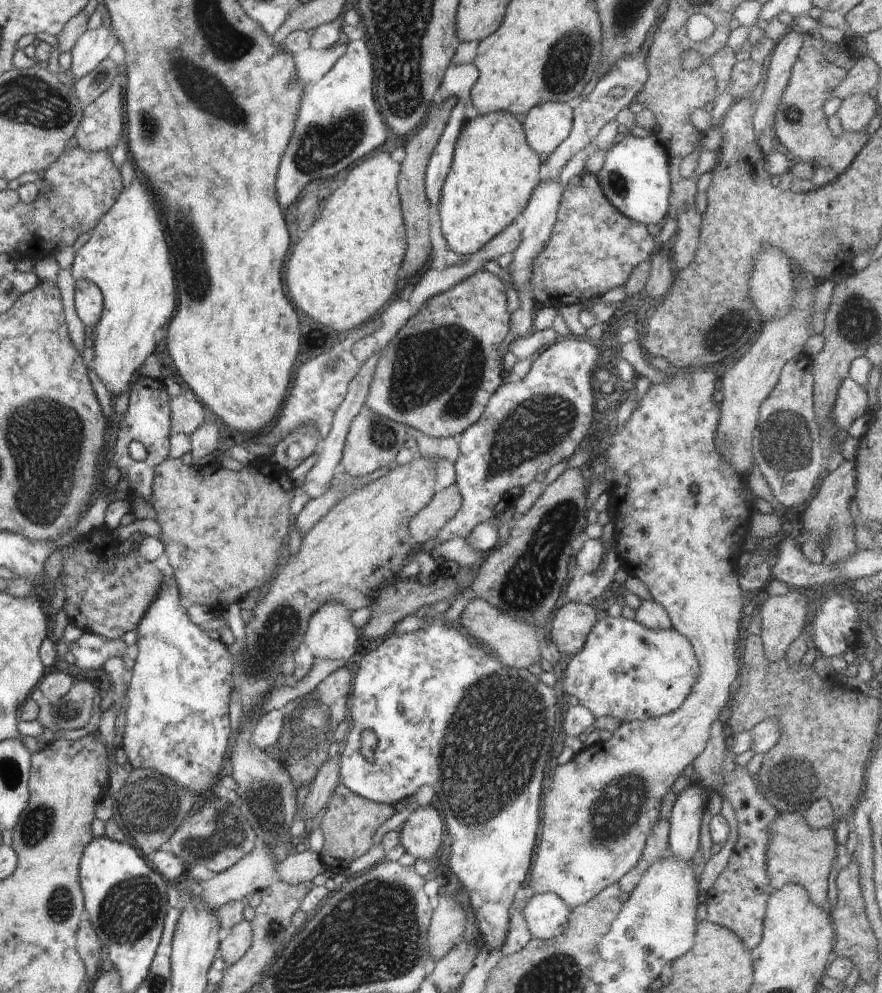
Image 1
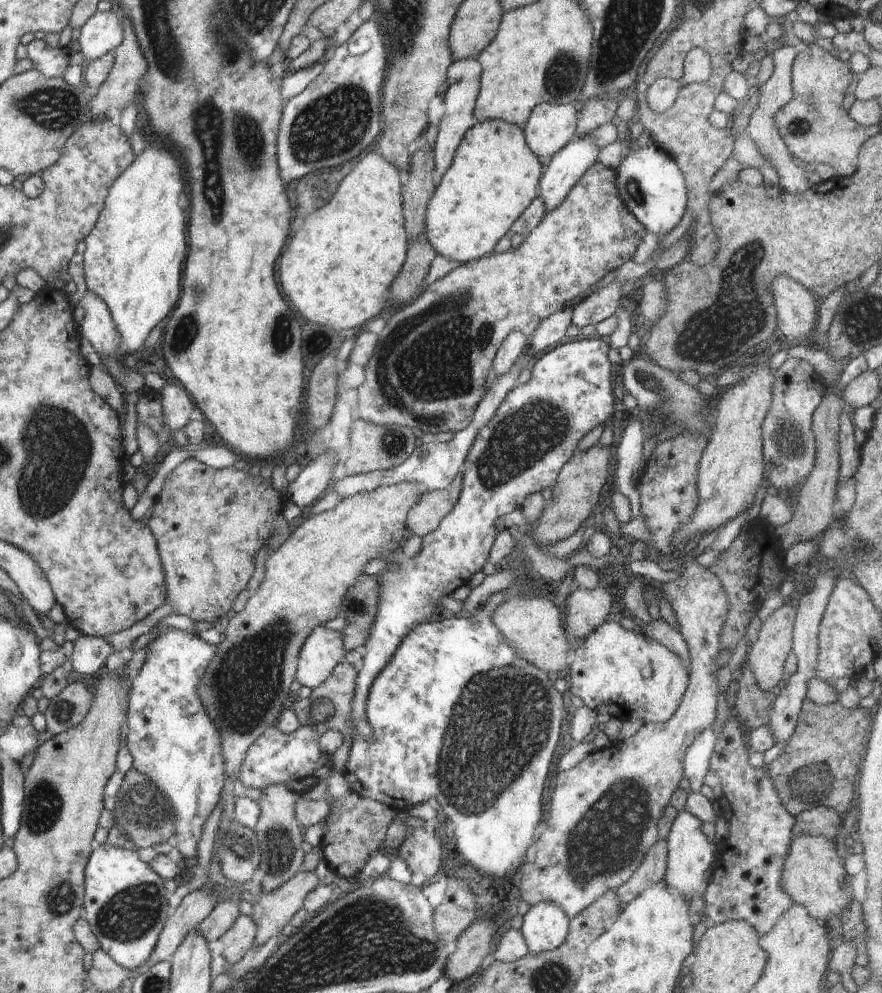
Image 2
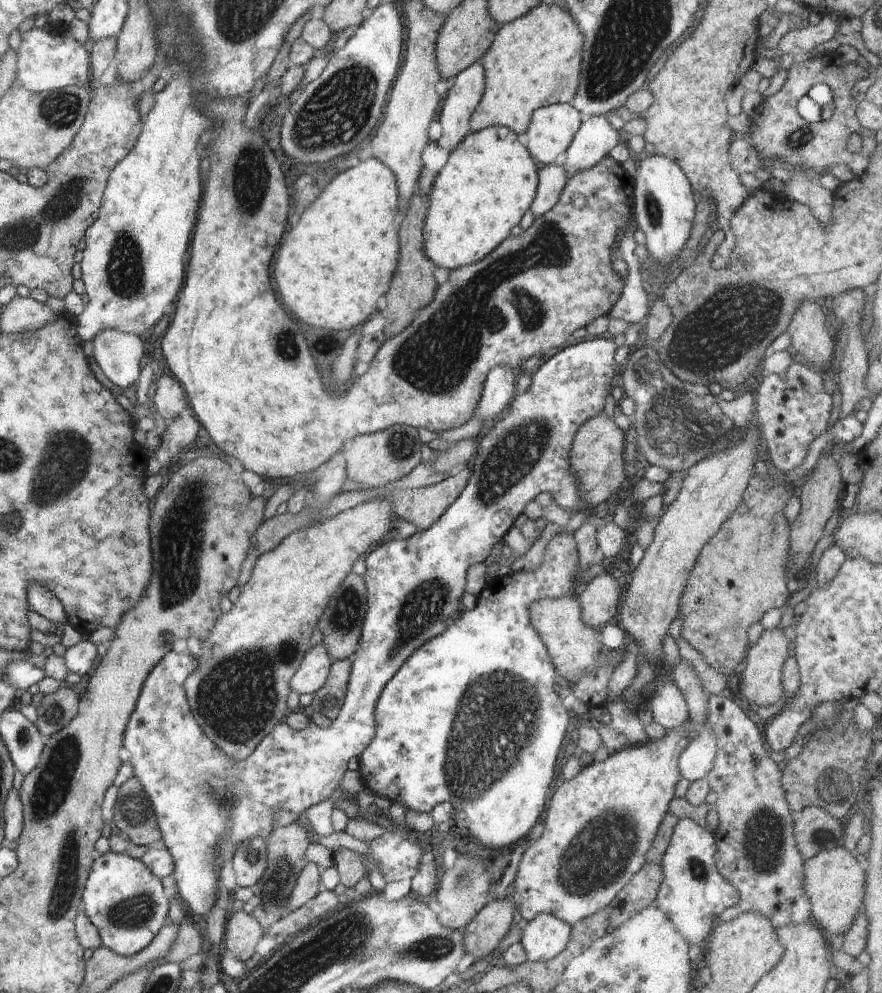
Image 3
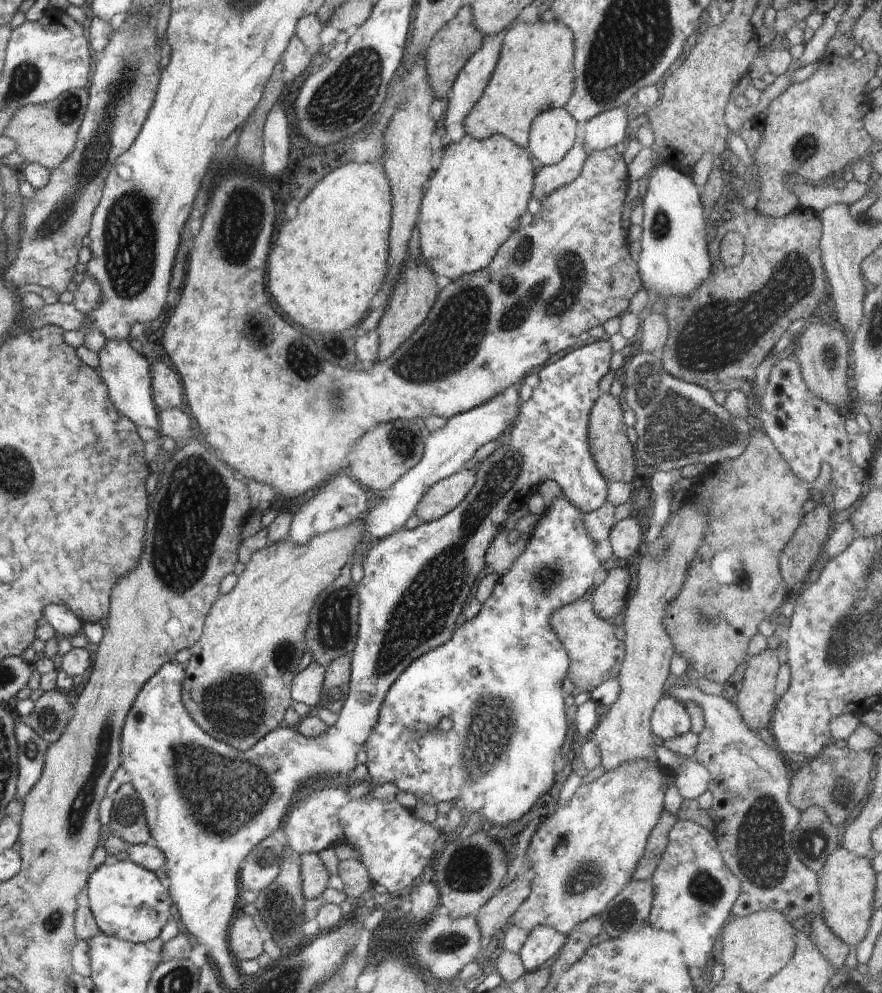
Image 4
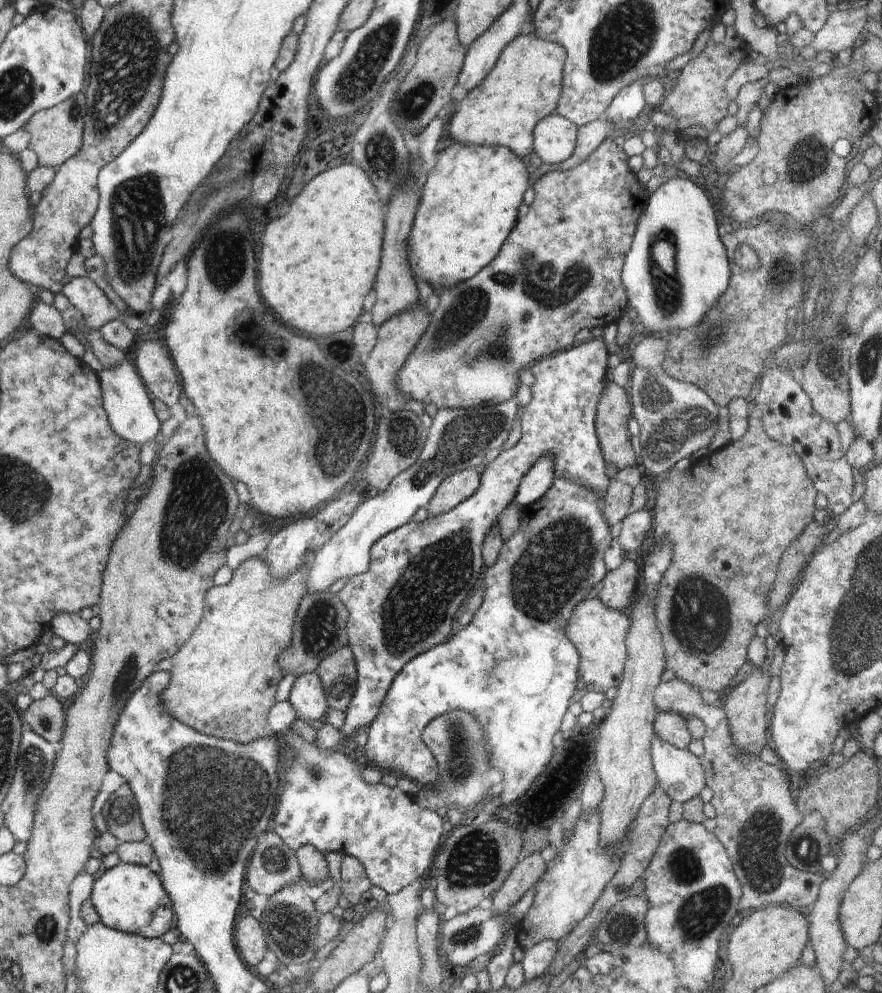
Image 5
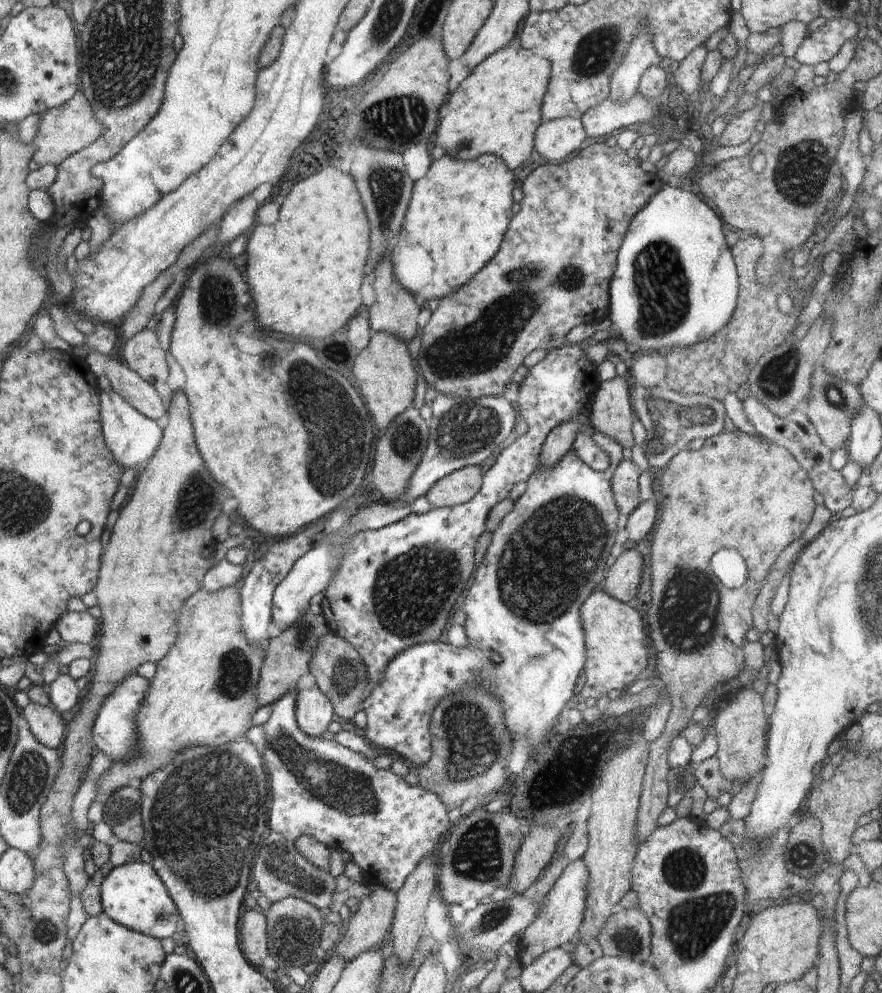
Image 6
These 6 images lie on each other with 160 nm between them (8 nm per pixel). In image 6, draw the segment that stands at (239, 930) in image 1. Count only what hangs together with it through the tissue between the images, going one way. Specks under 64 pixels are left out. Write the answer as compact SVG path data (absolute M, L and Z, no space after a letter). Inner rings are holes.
M258 907L244 912L239 933L245 959L254 966L262 966L264 960L271 955L265 913Z

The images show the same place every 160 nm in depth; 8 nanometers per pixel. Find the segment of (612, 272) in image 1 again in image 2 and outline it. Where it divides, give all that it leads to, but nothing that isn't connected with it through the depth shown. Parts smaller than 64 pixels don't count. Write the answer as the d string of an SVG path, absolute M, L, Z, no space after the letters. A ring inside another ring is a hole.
M598 162L594 163L580 177L580 180L570 190L564 202L558 208L544 215L542 222L524 238L525 241L521 246L516 249L511 248L510 251L506 251L505 253L490 254L490 256L482 257L477 261L461 263L460 266L457 266L444 278L429 285L425 293L414 304L410 303L404 309L398 308L394 310L391 319L379 334L378 344L376 344L370 362L365 366L364 382L357 388L360 419L368 421L373 425L400 425L410 427L411 429L418 428L423 433L430 432L430 434L448 432L449 430L454 433L463 431L471 423L478 403L487 393L484 384L486 384L488 372L493 367L493 360L495 359L497 350L508 334L512 331L522 331L528 339L531 339L534 330L536 330L536 327L542 320L548 318L550 314L568 307L565 306L566 302L578 298L581 294L586 294L586 292L590 291L590 286L594 286L598 280L602 280L608 272L616 272L622 264L626 264L628 260L632 260L634 252L636 252L636 248L642 242L642 238L647 230L643 224L640 224L634 218L634 215L626 208L624 201L619 197L619 190L615 183L616 179L614 169L608 168Z

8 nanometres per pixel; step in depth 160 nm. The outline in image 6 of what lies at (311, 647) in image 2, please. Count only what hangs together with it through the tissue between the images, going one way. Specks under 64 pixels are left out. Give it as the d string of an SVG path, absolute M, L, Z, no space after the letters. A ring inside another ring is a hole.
M316 685L312 688L300 689L296 693L295 717L300 730L305 735L311 737L320 737L327 730L328 724L337 719L332 703L322 694L322 691Z

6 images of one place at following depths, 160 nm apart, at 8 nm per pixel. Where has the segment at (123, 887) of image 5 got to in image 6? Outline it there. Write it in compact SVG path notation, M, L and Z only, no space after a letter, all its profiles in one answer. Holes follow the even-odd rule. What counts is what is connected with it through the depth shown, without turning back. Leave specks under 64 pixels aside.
M138 861L114 867L101 882L100 898L103 912L130 930L162 940L181 928L178 909L151 864Z

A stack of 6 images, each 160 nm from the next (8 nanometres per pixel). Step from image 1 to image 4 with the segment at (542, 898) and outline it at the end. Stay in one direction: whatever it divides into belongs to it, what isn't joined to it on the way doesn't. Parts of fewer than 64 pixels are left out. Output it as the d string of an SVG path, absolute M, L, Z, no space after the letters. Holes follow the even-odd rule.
M536 925L528 934L519 951L526 971L545 967L546 960L554 958L566 942L566 936L548 925Z

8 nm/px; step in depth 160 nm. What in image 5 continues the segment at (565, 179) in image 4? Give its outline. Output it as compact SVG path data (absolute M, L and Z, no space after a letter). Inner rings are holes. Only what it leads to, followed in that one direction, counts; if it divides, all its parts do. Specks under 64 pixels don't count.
M602 118L578 127L578 138L572 156L554 166L556 171L569 171L582 164L614 130L610 121Z

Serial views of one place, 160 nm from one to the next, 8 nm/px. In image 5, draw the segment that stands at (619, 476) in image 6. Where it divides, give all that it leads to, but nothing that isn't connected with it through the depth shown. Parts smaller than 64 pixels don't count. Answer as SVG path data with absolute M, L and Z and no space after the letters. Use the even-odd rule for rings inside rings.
M611 479L607 493L601 498L599 507L610 528L622 522L630 514L633 488L623 482Z

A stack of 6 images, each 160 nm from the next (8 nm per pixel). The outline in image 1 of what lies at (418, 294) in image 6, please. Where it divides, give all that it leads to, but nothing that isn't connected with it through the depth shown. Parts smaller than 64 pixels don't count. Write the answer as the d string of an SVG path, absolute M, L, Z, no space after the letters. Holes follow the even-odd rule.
M498 111L484 116L478 115L473 119L466 120L466 122L463 124L463 127L461 128L458 140L455 144L452 166L448 176L446 177L440 195L438 217L436 219L436 221L439 222L441 229L443 230L442 238L455 253L466 256L470 253L476 252L478 249L481 249L487 242L490 242L492 238L498 236L498 234L500 234L507 226L510 226L515 222L514 219L516 216L522 213L526 208L526 205L529 203L530 197L532 196L532 191L541 182L539 170L542 167L542 162L540 161L538 155L539 154L528 144L521 119L512 113L506 111Z

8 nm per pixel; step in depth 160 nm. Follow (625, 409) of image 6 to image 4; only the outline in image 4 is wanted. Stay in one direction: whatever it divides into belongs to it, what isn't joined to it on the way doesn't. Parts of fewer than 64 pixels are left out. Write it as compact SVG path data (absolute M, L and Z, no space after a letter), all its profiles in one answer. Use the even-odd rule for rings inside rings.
M602 392L590 411L587 434L589 451L599 468L600 474L607 480L608 484L616 480L620 480L624 484L632 482L634 467L637 464L634 445L626 436L627 425L622 419L624 409L621 398Z

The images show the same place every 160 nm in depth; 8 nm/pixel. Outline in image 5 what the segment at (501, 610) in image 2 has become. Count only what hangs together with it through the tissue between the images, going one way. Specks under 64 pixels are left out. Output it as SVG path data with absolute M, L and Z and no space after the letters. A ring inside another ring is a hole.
M595 595L579 602L574 607L574 614L568 620L565 633L578 651L579 676L586 682L586 690L605 694L608 689L616 690L618 688L627 659L625 638L630 625L628 612L615 611L605 607Z

